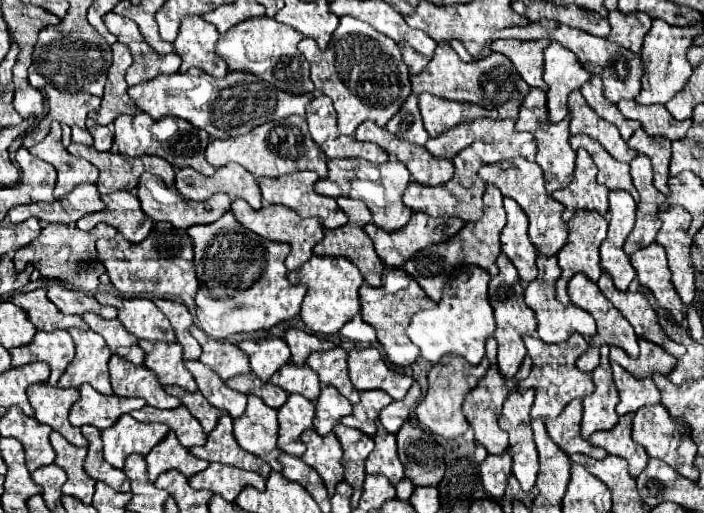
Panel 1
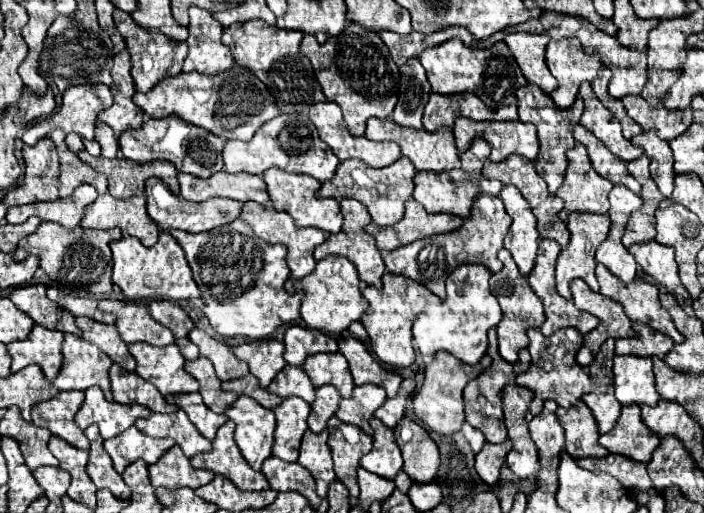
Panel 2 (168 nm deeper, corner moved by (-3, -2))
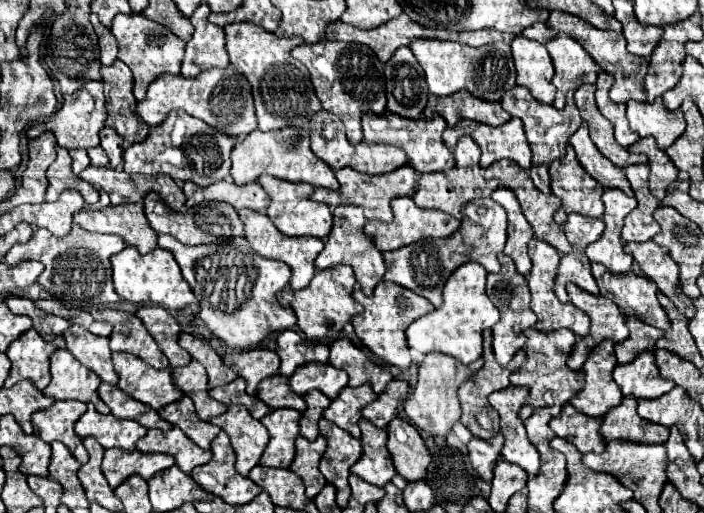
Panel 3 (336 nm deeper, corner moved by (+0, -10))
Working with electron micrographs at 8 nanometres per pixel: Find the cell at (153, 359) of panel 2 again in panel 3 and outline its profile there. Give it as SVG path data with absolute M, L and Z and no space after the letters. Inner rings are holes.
M112 352L112 362L120 376L118 388L122 388L132 398L152 406L154 410L160 410L162 406L184 396L182 390L178 390L174 384L170 368L154 370L138 356L126 352Z

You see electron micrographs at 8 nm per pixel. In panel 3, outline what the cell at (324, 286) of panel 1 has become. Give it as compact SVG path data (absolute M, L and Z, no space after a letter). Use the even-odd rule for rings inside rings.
M338 264L326 270L318 270L304 290L294 292L290 306L296 312L298 328L308 340L334 340L340 336L344 324L348 324L356 314L362 314L362 306L352 298L354 284L356 278L350 266Z

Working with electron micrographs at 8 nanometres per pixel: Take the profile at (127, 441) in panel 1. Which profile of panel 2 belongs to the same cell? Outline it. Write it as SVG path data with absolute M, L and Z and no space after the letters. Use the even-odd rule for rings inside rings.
M135 426L125 430L117 438L105 440L105 450L109 452L109 456L113 460L113 468L119 474L129 464L133 464L135 460L141 460L141 458L147 464L155 464L165 454L165 450L169 450L171 446L175 446L175 442L169 442L167 438L165 440L145 438L145 434L141 434Z

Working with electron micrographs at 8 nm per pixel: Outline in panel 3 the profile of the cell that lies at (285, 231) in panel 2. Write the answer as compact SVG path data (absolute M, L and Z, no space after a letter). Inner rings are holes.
M238 210L238 216L244 224L244 236L246 240L250 242L250 246L264 258L272 258L272 260L282 260L290 266L292 270L292 278L290 278L290 288L292 290L302 290L310 284L310 280L314 278L316 274L316 268L314 268L314 258L318 256L318 252L324 248L324 242L318 240L318 238L312 238L312 236L298 236L298 238L292 238L292 236L286 236L282 234L266 214L262 212L254 212L254 210Z

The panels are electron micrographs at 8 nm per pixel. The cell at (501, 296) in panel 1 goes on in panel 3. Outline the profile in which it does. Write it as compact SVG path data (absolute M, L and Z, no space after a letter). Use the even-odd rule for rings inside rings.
M498 254L498 262L502 264L502 270L498 274L488 274L486 292L488 292L488 298L494 302L494 306L500 310L500 320L492 328L494 358L500 366L506 366L512 360L512 356L520 348L524 348L524 344L526 344L524 330L532 328L536 324L536 314L530 310L530 292L528 292L528 286L526 286L526 278L516 272L516 266L514 266L512 258L506 256L506 254Z

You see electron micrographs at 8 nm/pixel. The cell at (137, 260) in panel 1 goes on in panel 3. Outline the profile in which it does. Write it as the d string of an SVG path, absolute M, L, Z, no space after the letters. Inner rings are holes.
M126 246L120 254L112 258L112 272L114 272L114 290L120 298L132 304L150 304L162 306L166 310L180 310L192 302L196 302L194 292L190 290L188 282L180 274L180 266L168 250L156 248L154 252L142 256L136 246Z

